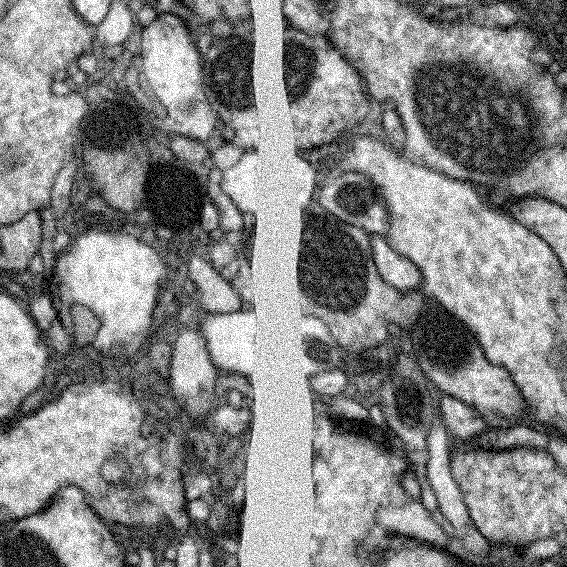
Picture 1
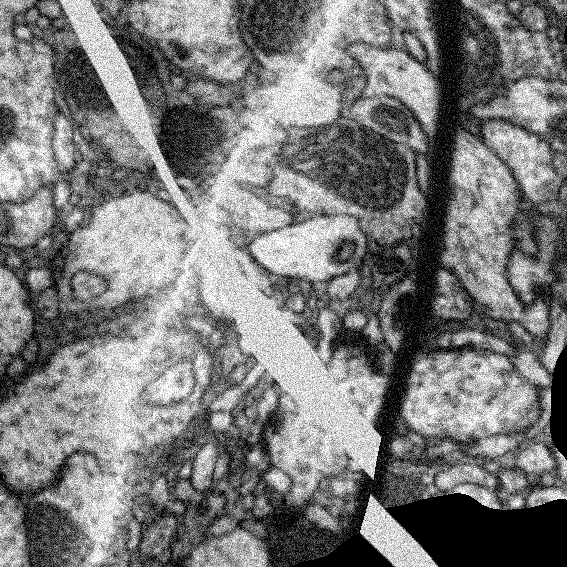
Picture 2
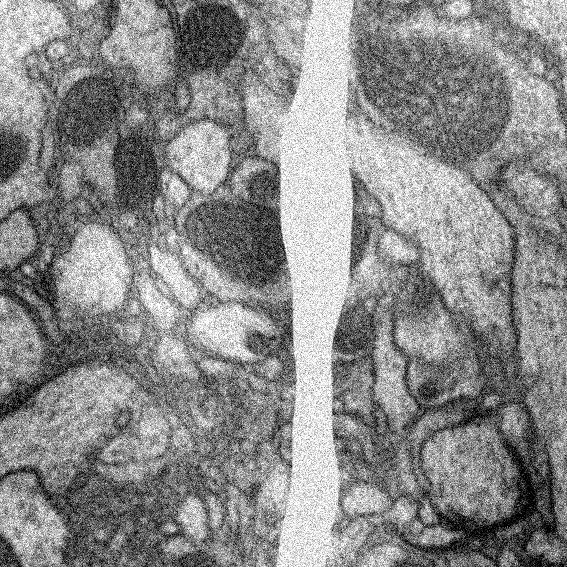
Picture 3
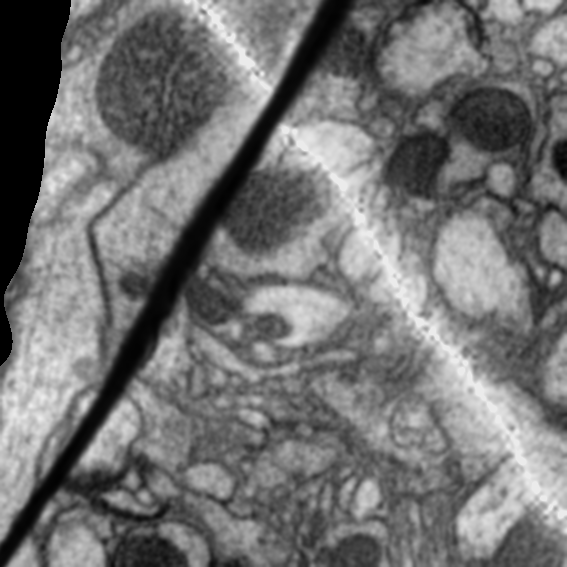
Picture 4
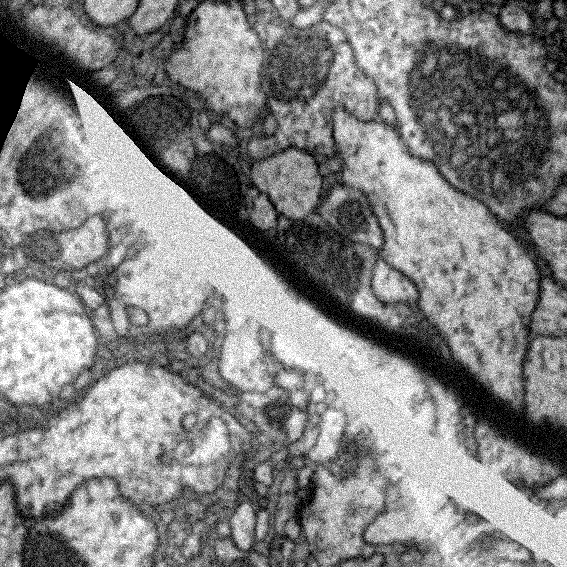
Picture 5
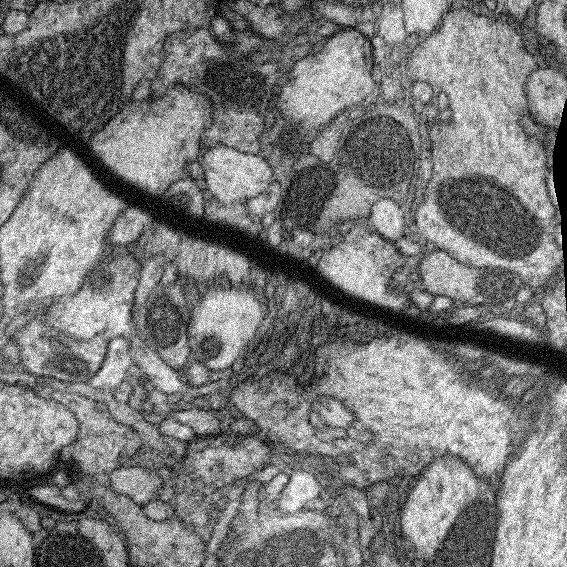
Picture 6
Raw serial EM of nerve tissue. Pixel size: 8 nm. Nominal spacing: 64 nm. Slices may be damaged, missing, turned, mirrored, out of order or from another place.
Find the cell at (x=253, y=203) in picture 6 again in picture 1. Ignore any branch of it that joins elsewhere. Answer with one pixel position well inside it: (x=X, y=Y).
(x=230, y=219)

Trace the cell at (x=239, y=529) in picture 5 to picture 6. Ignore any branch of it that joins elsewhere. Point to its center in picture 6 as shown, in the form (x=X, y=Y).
(x=302, y=490)

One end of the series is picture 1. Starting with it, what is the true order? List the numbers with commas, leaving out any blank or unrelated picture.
1, 2, 5, 3, 4, 6

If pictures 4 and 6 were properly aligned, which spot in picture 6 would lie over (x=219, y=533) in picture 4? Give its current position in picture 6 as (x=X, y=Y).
(x=135, y=535)

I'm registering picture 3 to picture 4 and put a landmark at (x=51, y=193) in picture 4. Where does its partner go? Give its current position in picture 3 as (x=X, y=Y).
(x=548, y=203)

